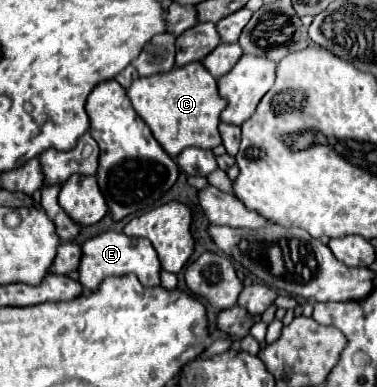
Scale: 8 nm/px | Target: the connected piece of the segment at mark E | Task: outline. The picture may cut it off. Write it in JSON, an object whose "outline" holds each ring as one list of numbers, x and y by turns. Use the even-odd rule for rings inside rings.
{"outline":[[103,232,83,244,83,260,79,264,79,282,85,290,97,290,99,284,107,276,125,276,125,274,137,274,141,284,147,286,159,286,161,284,161,264,159,256,155,254,155,248,151,240,147,238,131,238,123,232]]}

